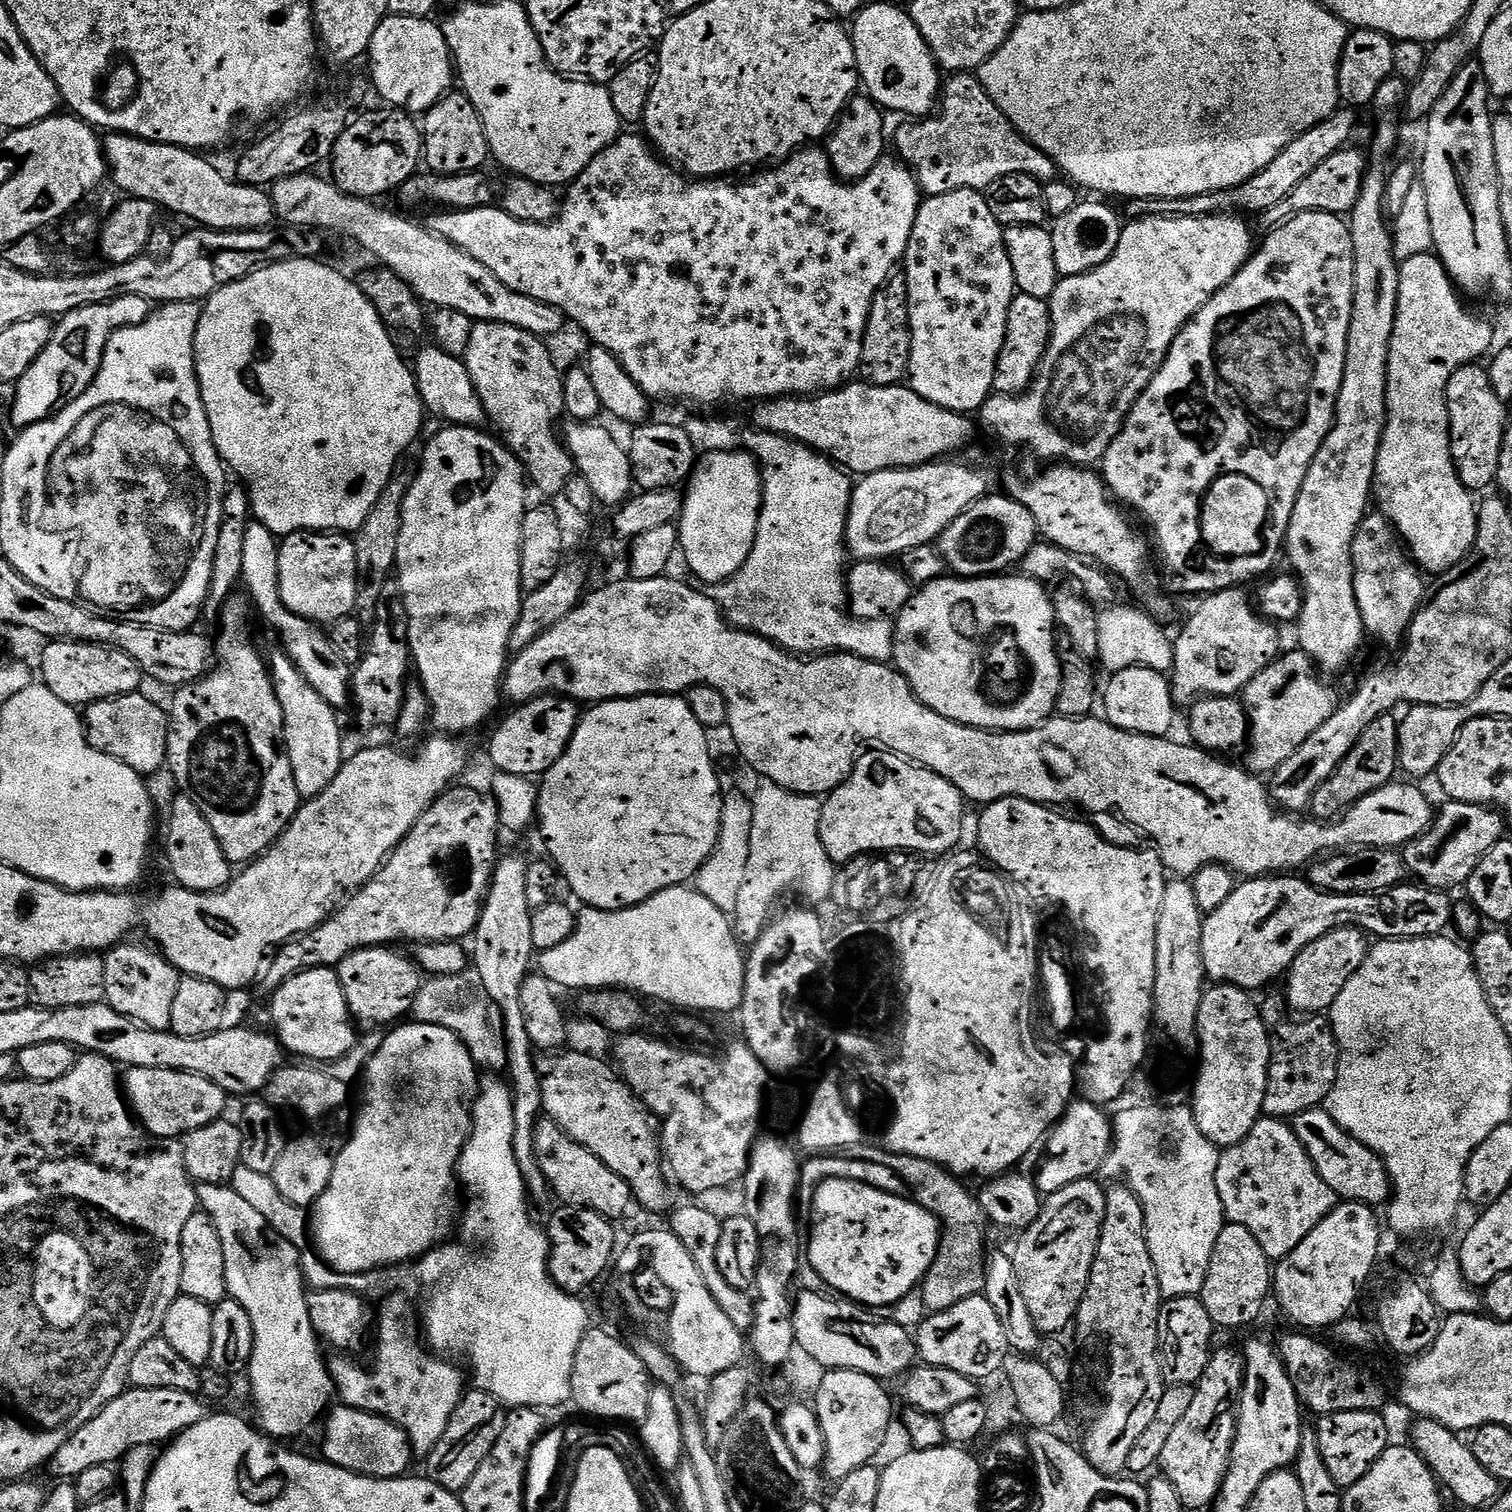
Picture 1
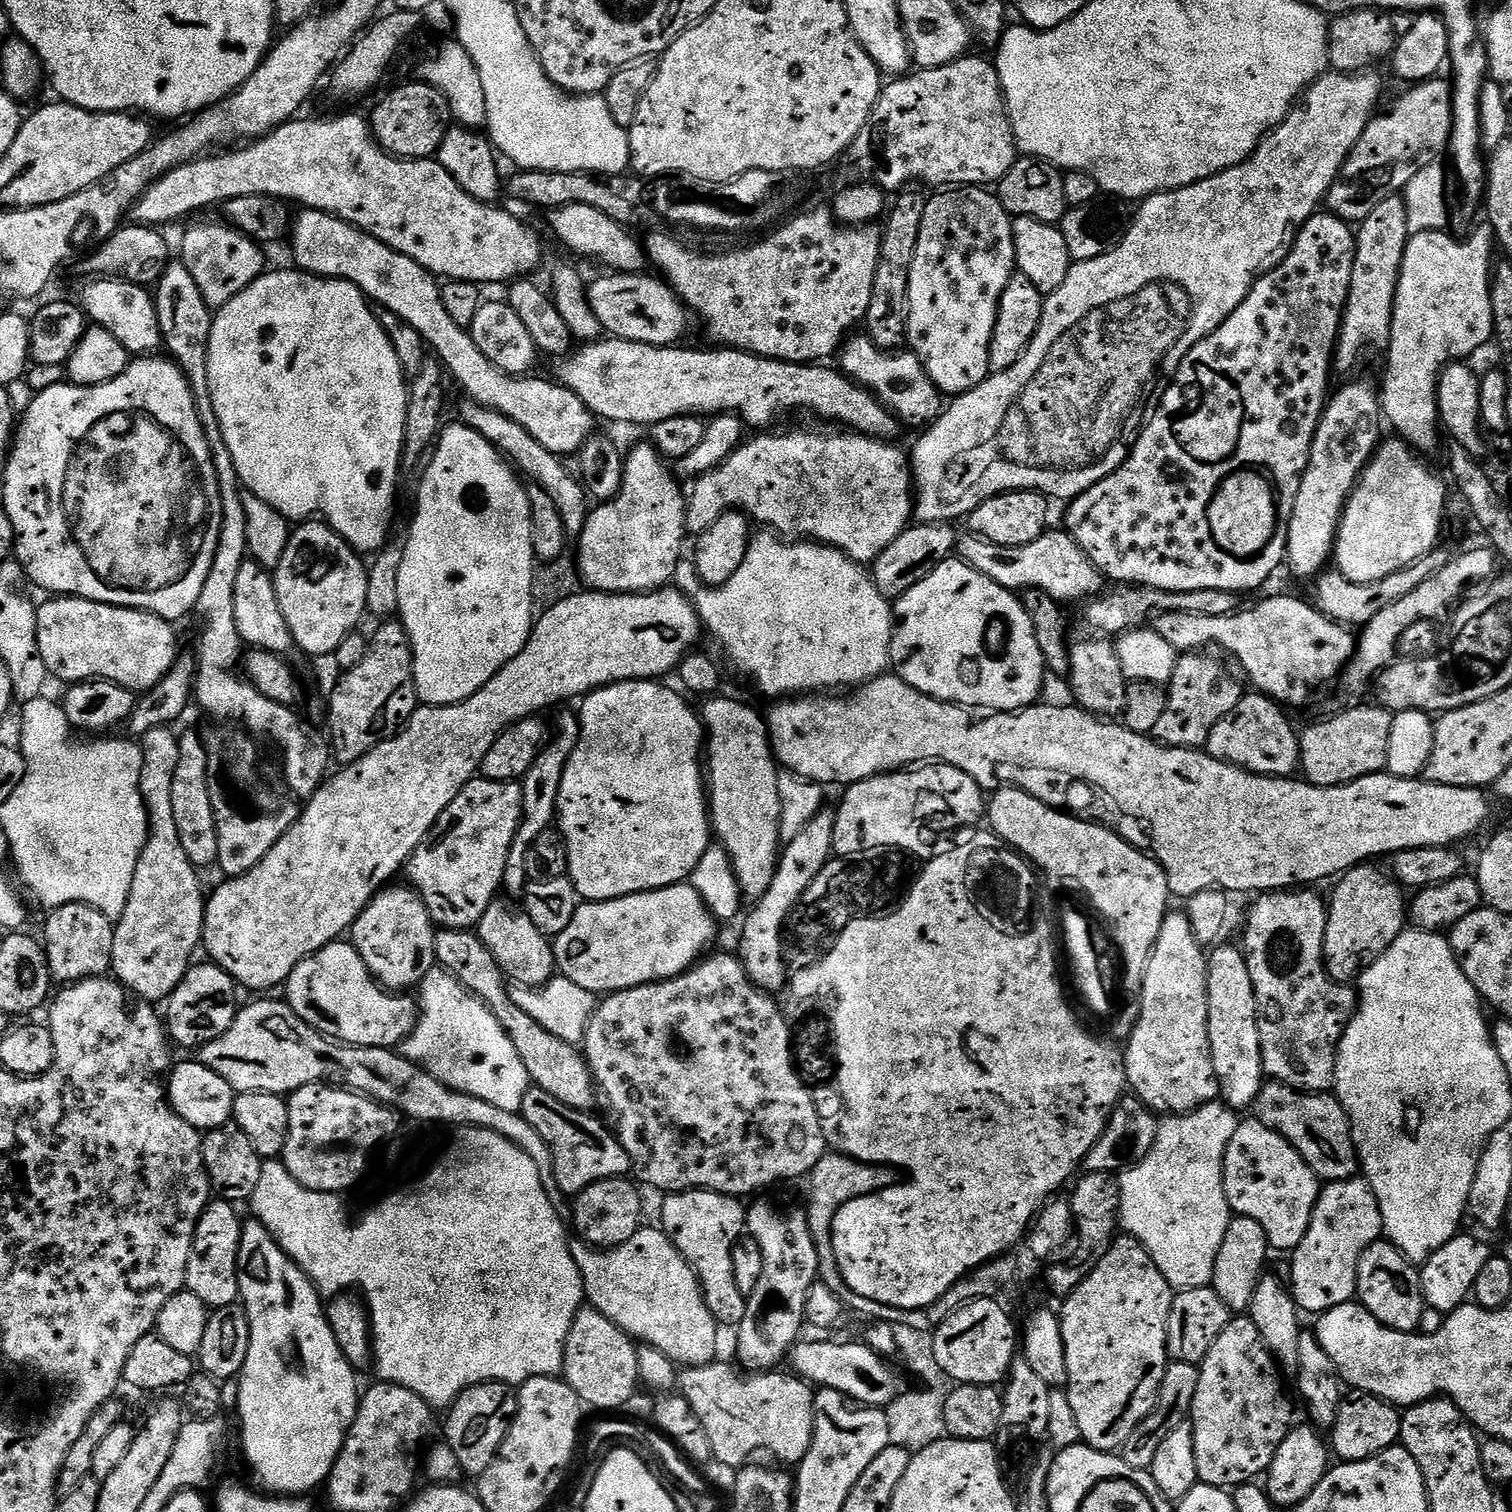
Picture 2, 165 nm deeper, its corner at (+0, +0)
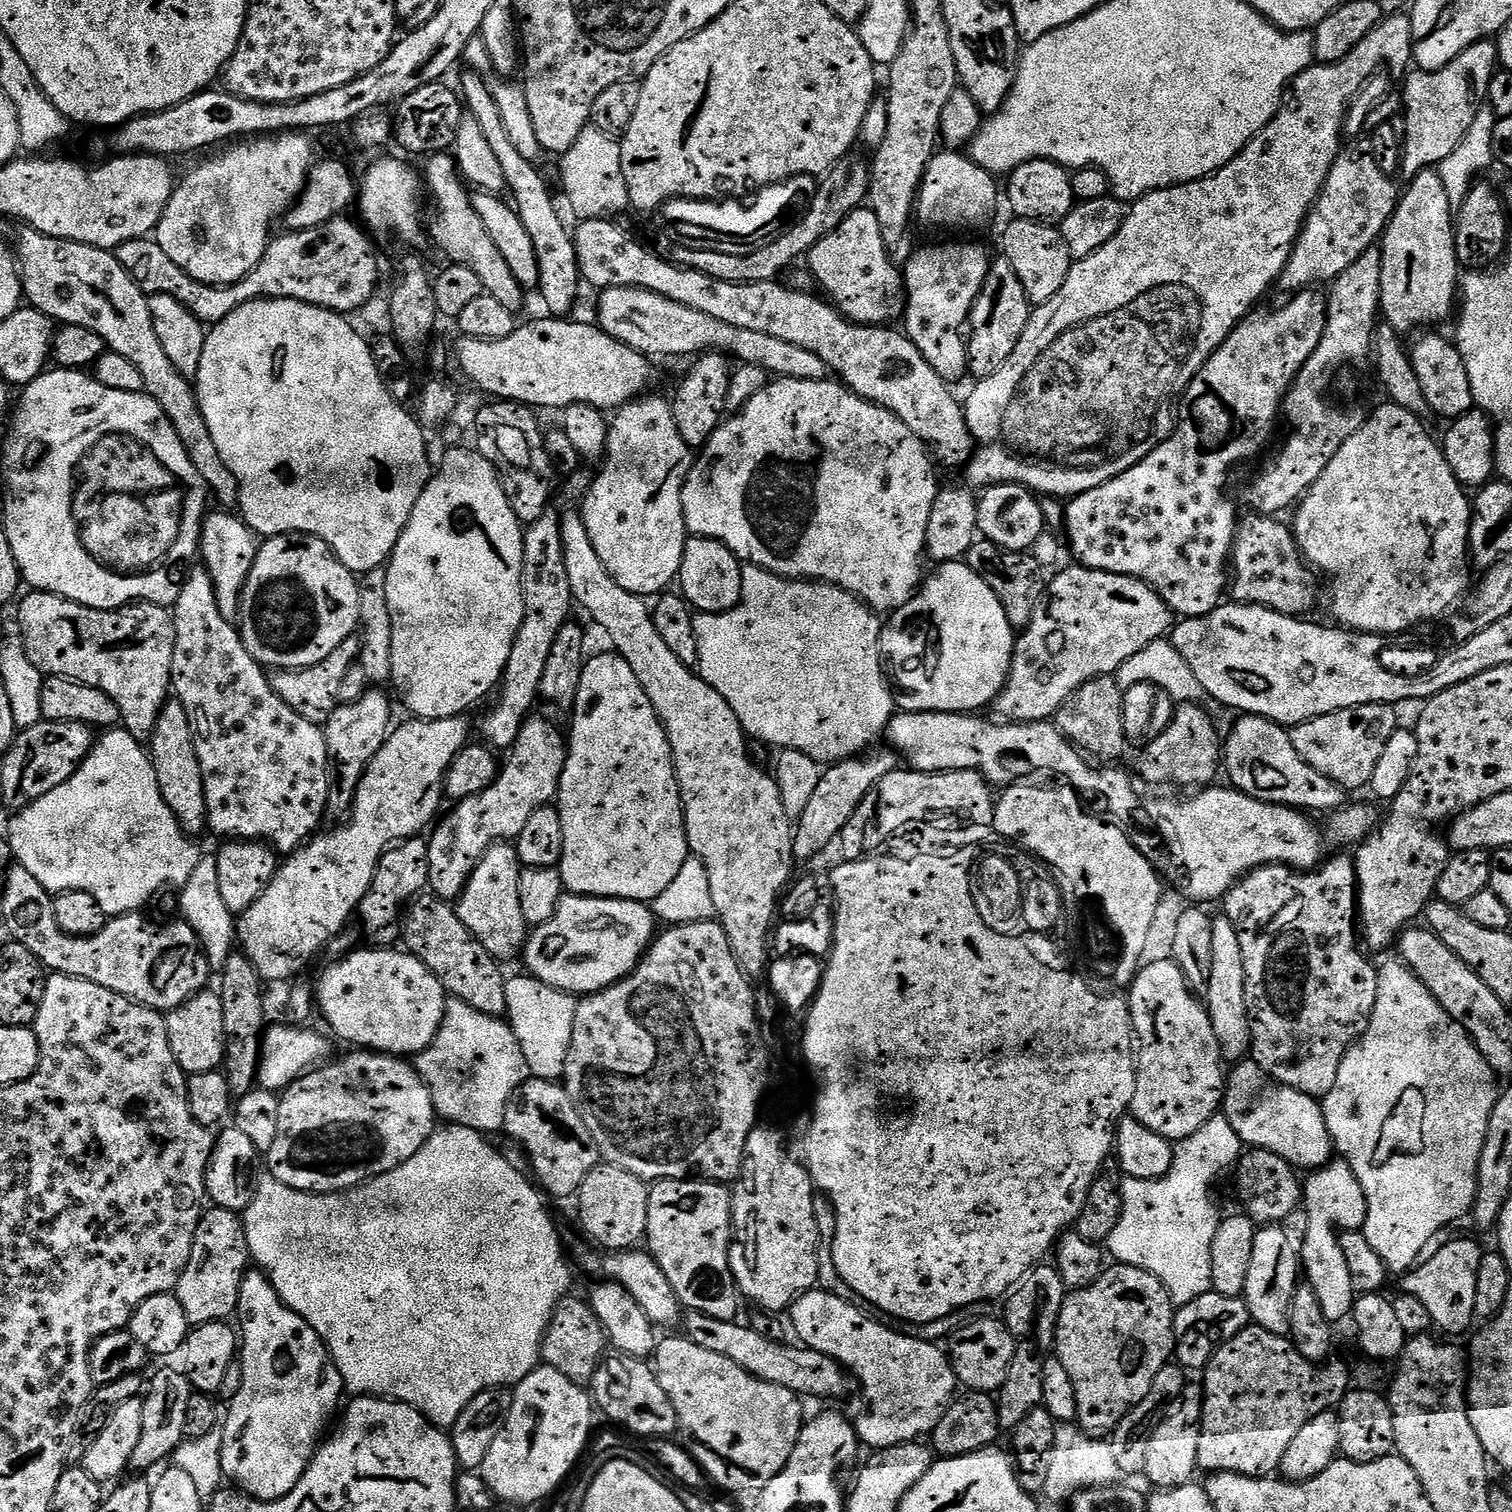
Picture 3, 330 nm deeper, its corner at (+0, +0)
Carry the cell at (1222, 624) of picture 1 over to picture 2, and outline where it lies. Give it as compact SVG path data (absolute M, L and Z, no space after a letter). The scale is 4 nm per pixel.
M1204 654L1181 655L1166 685L1164 709L1160 711L1151 735L1157 744L1163 744L1165 748L1203 749L1212 727L1241 704L1239 686L1227 680L1218 665L1207 660Z

